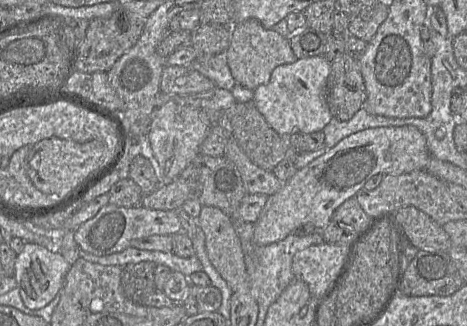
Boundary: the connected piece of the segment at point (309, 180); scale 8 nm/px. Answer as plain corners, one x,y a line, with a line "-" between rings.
412,125
369,128
351,134
307,166
297,170
278,192
268,197
260,216
254,223
253,240
257,245
266,246
285,239
295,228
307,223
313,224
318,231
321,231
332,220
335,210
347,199
355,197
372,176
400,175
425,170
431,157
425,136

